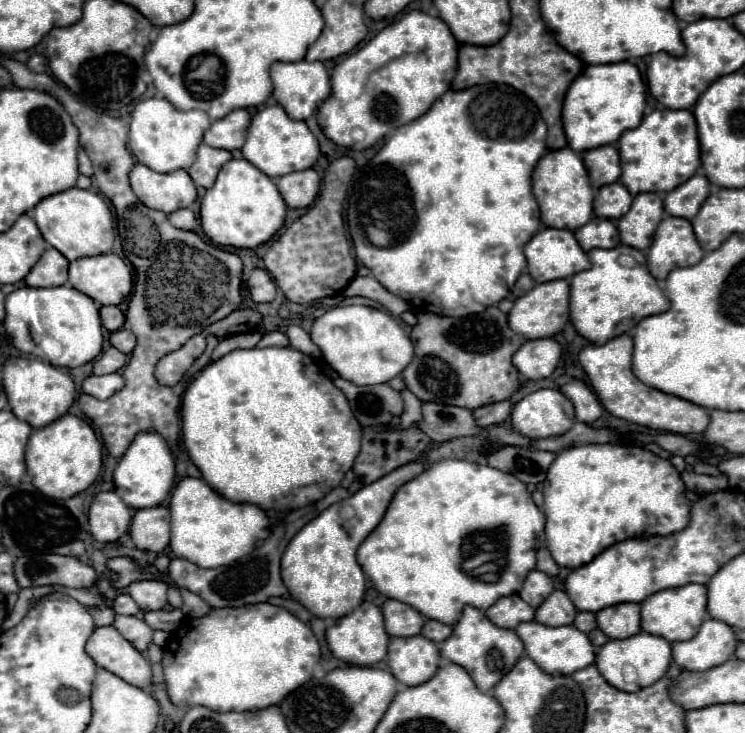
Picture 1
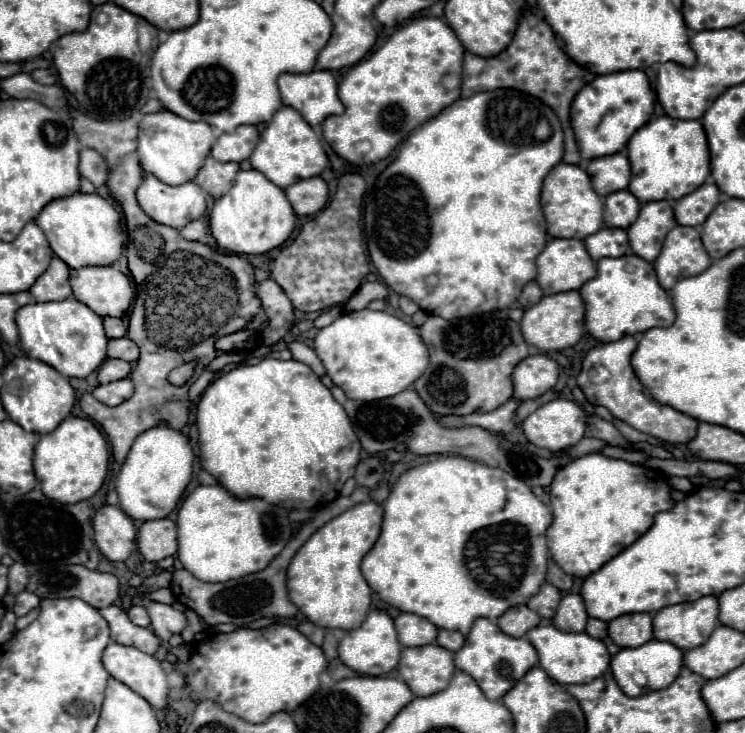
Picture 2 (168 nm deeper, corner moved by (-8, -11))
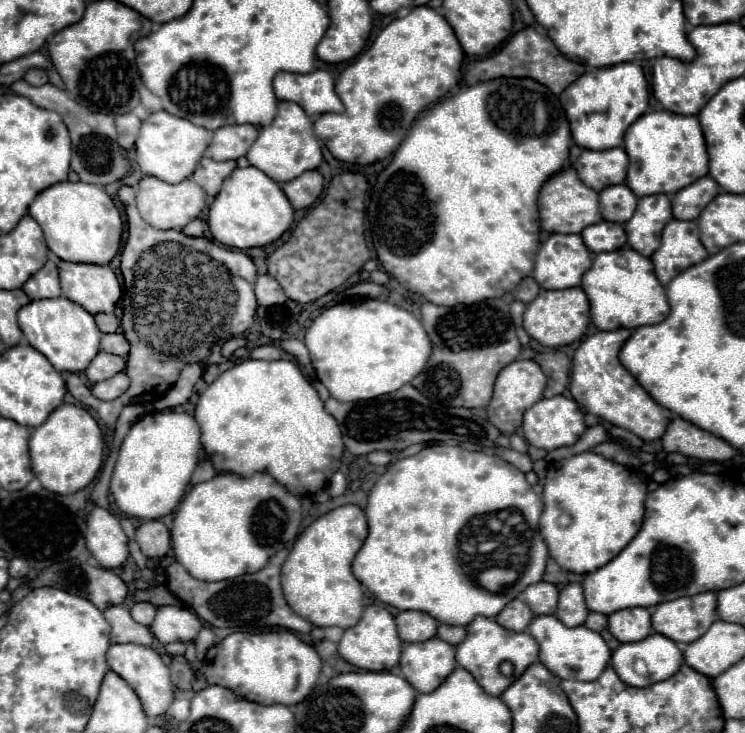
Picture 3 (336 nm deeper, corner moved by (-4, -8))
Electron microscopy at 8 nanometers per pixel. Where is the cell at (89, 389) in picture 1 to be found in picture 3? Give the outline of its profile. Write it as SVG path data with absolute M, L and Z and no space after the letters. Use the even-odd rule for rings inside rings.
M118 373L106 381L100 381L96 385L92 385L92 395L104 401L112 401L116 397L120 397L126 389L130 387L130 379L126 373Z

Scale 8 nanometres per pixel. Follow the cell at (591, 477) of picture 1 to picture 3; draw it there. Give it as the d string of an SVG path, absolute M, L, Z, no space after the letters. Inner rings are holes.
M594 451L578 453L570 459L552 463L548 467L548 477L544 483L544 513L540 517L540 535L544 537L550 557L566 571L590 573L612 561L640 531L644 521L644 497L646 483L634 475L628 467L604 459Z

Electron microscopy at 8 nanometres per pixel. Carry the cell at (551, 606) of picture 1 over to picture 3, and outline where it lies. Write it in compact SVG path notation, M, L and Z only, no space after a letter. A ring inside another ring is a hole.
M570 583L560 591L556 617L560 617L560 621L568 627L576 627L576 625L582 625L586 621L588 609L586 609L586 603L584 603L582 585Z

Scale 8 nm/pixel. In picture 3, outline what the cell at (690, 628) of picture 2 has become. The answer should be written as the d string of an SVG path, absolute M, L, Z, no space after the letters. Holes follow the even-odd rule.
M698 593L696 597L680 597L656 605L652 627L656 633L676 641L692 643L702 637L716 621L716 593Z

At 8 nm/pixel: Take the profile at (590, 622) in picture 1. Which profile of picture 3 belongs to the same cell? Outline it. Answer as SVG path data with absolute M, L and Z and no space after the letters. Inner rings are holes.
M588 613L588 619L586 619L584 625L586 625L588 629L600 633L600 631L606 629L606 625L608 625L608 617L604 617L602 613Z

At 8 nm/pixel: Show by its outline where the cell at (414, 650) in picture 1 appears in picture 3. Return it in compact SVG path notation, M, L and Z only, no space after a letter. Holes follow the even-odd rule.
M438 637L424 643L406 643L402 649L400 673L418 693L434 691L454 667L454 647Z

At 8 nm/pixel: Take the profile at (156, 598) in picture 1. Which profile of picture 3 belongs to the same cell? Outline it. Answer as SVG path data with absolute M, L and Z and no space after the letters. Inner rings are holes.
M164 605L156 609L156 617L150 625L150 631L162 645L166 645L172 641L182 641L182 643L194 641L200 627L202 621L196 617L194 611L186 607Z

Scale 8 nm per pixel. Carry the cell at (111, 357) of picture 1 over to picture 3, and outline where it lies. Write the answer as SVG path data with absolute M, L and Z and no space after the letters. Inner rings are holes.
M100 351L92 359L92 363L88 365L86 377L90 379L90 383L98 383L98 381L104 381L104 379L114 377L116 373L120 373L124 369L126 369L126 359L124 357L118 357L118 355L110 355L110 353Z

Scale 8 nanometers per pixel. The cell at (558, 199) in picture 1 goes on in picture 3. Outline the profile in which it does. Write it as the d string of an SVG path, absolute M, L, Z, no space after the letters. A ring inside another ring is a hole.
M570 165L562 167L544 183L544 191L540 189L538 197L538 209L540 225L548 233L580 233L584 227L602 221L598 193L594 189L588 189L580 181L580 177L576 177L576 169L572 169ZM542 197L544 197L544 205L542 205Z

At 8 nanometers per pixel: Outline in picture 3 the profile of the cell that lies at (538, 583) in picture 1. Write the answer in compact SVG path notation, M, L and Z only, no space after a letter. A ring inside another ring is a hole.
M546 581L530 585L520 599L534 611L534 615L552 615L558 605L558 587Z

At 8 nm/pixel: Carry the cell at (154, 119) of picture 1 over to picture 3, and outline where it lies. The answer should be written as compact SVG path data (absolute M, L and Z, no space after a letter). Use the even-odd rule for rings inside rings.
M144 81L138 89L138 99L140 99L138 105L132 107L132 111L128 111L128 113L134 113L142 121L134 147L130 147L136 148L136 161L142 169L142 173L160 177L162 181L168 181L168 183L188 179L194 173L196 165L200 163L208 143L212 141L212 131L192 125L192 121L184 121L182 117L172 117L170 113L166 113L162 99L158 95L154 95L146 87Z

